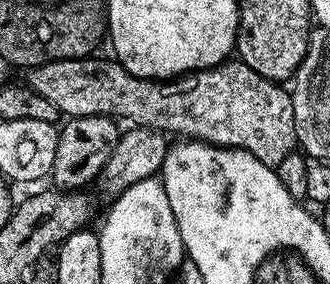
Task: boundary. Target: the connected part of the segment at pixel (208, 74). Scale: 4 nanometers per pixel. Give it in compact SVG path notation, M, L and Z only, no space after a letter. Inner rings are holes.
M96 58L59 59L41 67L31 68L32 91L50 101L50 105L54 105L57 112L64 117L106 115L109 119L117 120L121 124L128 123L124 125L132 127L150 127L161 133L173 131L176 137L183 137L188 141L203 141L216 149L245 151L273 169L280 164L282 157L297 150L291 94L281 84L273 83L271 79L254 73L250 65L239 61L225 61L216 67L206 67L162 80L138 77L126 70L115 58Z

